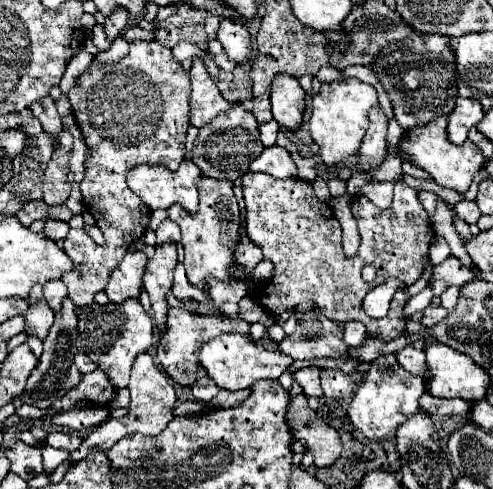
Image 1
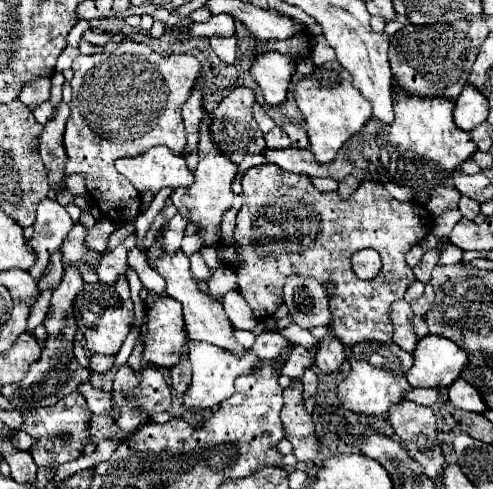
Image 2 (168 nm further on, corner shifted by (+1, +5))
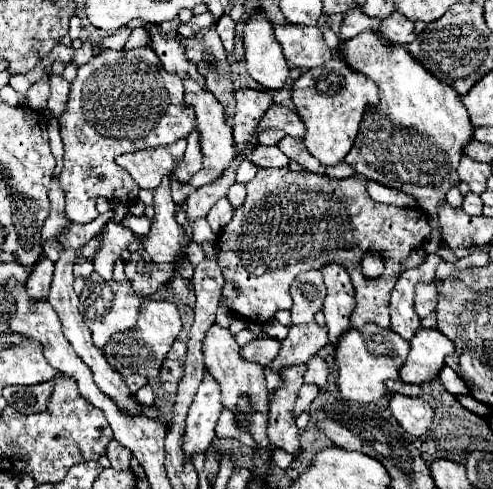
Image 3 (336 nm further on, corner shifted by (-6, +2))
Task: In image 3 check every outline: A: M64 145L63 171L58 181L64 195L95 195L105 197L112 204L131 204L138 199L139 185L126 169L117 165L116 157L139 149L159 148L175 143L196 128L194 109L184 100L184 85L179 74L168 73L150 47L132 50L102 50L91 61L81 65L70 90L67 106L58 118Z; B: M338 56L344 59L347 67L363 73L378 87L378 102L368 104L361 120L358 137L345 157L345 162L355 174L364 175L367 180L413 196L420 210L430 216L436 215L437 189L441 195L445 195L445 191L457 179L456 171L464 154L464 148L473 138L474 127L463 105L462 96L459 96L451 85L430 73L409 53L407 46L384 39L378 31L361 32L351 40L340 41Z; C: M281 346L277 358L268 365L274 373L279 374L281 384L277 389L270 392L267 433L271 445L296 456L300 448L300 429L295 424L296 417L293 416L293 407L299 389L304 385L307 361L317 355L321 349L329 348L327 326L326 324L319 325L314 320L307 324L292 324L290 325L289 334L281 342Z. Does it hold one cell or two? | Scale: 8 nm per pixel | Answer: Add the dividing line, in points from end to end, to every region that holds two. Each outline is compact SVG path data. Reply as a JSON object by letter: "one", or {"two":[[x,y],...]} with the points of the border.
{"A":"one","B":"one","C":{"two":[[305,364],[289,364],[277,373]]}}

